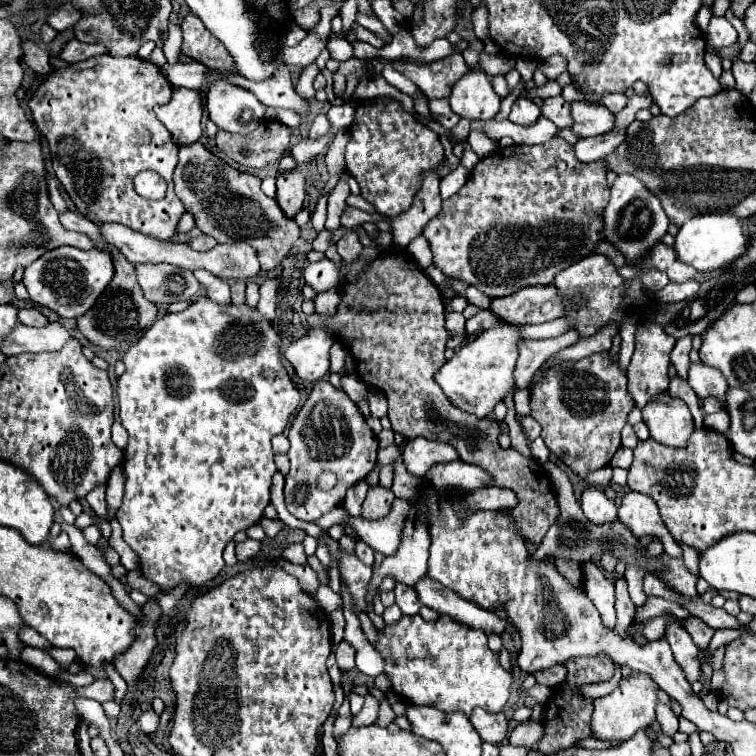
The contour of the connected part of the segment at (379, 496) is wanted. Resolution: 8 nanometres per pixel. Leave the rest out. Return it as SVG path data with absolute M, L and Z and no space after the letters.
M375 486L375 488L369 488L367 492L367 498L361 506L361 518L365 520L379 520L383 518L389 508L391 508L391 502L395 500L393 492L383 488L383 486Z

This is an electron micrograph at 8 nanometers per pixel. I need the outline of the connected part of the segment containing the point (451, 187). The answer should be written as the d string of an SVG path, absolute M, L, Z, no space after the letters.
M461 164L440 181L440 195L442 199L447 199L456 194L467 181L469 171Z

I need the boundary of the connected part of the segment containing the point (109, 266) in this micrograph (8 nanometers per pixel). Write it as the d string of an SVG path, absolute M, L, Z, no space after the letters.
M61 246L29 264L23 274L23 284L27 286L31 300L37 304L51 308L63 318L79 318L79 314L85 314L95 304L97 296L111 282L113 274L115 270L109 252L97 248L83 252L73 246Z

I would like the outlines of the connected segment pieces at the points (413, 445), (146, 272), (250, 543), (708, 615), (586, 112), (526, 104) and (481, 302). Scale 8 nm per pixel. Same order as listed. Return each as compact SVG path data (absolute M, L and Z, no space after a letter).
M427 438L409 440L403 450L403 464L409 474L425 476L429 468L437 462L453 462L459 460L459 454L453 446L443 442L433 442Z
M135 264L135 276L145 298L155 304L173 304L195 298L201 288L191 270L183 270L173 264Z
M247 538L245 542L237 544L237 558L239 560L249 560L251 556L255 556L259 552L259 548L261 548L261 542Z
M693 600L689 604L683 604L693 616L701 618L703 622L707 622L711 628L719 630L719 628L741 628L741 624L737 622L735 616L727 614L723 608L713 608L711 604L705 604L701 600Z
M571 102L575 136L597 136L613 128L613 114L605 106L595 106L587 102Z
M517 98L511 108L509 120L519 126L533 126L539 120L539 116L541 116L541 110L531 98Z
M469 286L469 288L463 292L463 296L469 300L469 304L475 304L475 306L479 306L479 308L483 308L483 310L489 310L489 308L491 308L491 298L489 298L487 294L475 290L473 286Z

